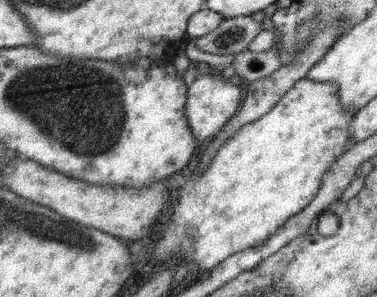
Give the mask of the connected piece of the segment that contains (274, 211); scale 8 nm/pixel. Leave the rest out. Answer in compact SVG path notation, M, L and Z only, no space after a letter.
M305 77L296 81L271 110L233 132L216 150L207 170L199 176L191 176L179 187L177 203L169 216L166 215L167 223L161 227L161 234L149 237L149 253L153 259L163 262L175 253L175 259L183 261L187 257L187 261L204 271L211 271L232 253L263 243L315 197L321 176L349 147L347 128L354 115L355 112L345 111L339 103L335 83L321 83Z

